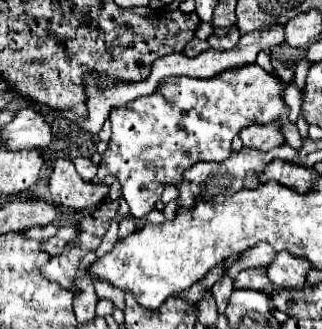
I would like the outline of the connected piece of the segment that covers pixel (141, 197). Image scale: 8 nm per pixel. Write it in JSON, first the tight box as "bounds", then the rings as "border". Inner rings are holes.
{"bounds":[97,63,301,219],"border":[[[257,63],[239,67],[239,71],[223,71],[215,79],[183,79],[171,77],[163,79],[153,95],[145,95],[143,99],[133,99],[123,107],[115,107],[109,115],[111,119],[111,141],[109,149],[103,153],[103,161],[99,163],[97,177],[103,179],[107,175],[117,177],[121,183],[121,195],[129,205],[129,211],[135,219],[143,219],[149,211],[153,211],[155,203],[161,199],[163,187],[167,183],[177,185],[183,179],[183,171],[193,167],[199,161],[225,161],[231,155],[231,141],[239,131],[253,123],[271,123],[271,119],[283,121],[283,135],[287,143],[295,149],[301,147],[301,135],[295,125],[287,121],[287,105],[283,101],[283,83],[261,69]]]}

